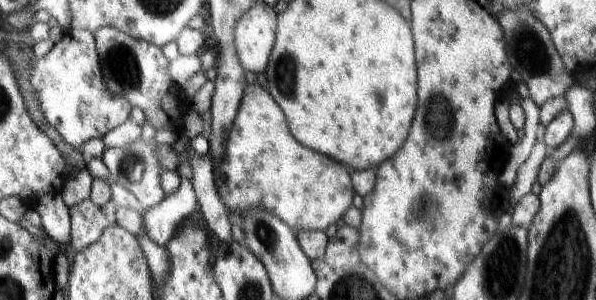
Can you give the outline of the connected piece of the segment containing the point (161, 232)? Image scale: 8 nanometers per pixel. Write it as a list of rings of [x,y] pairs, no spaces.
[[[180,177],[176,193],[163,199],[156,207],[142,210],[143,232],[162,247],[167,247],[177,232],[177,223],[195,210],[197,196],[192,182]]]

